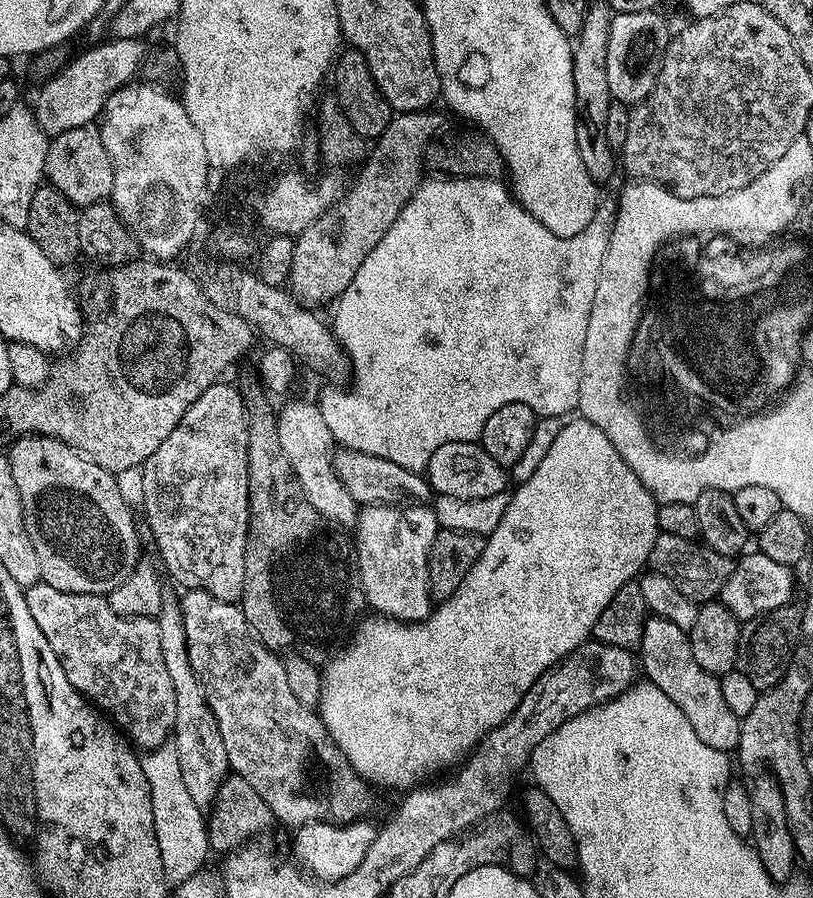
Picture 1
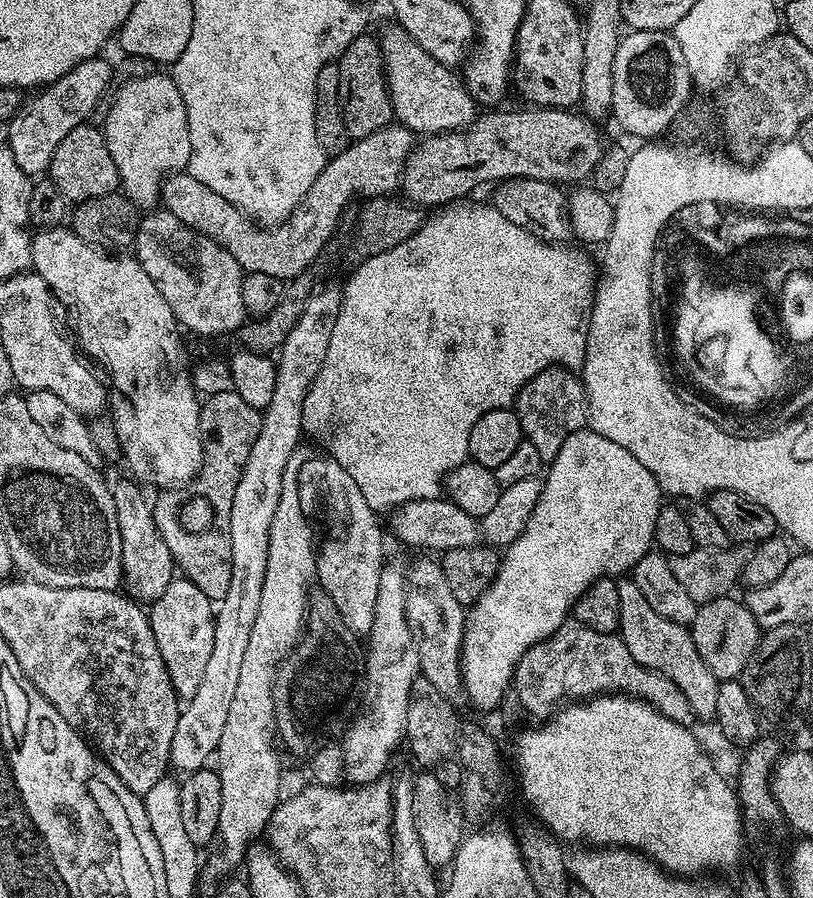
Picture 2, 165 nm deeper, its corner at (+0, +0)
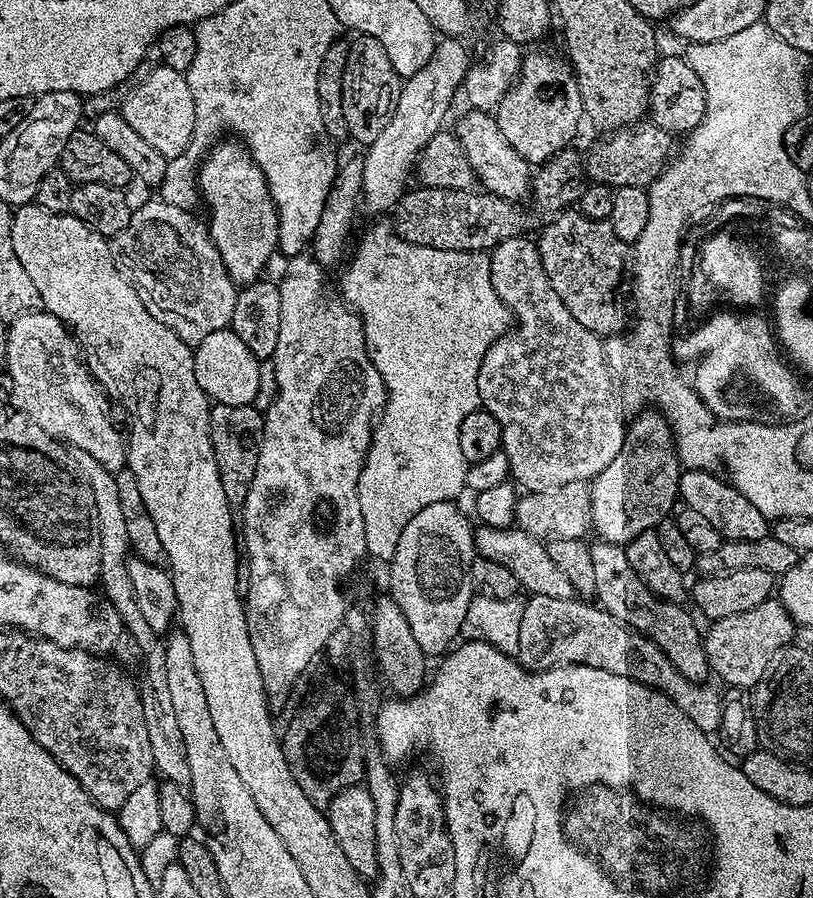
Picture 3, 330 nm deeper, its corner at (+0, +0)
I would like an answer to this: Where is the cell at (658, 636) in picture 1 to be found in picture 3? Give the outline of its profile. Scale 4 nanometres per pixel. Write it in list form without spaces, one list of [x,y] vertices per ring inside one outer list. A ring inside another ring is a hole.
[[[596,542],[591,545],[591,549],[594,558],[595,599],[599,607],[633,633],[645,632],[660,647],[659,655],[670,658],[670,662],[683,676],[691,680],[707,681],[710,669],[704,649],[704,637],[701,629],[696,629],[691,614],[680,608],[684,606],[663,600],[661,596],[651,592],[646,582],[638,578],[634,566],[630,566],[627,551],[621,545]]]

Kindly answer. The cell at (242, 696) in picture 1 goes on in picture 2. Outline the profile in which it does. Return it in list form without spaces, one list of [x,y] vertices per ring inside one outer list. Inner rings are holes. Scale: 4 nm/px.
[[[174,578],[165,593],[153,601],[148,613],[155,642],[166,664],[171,685],[179,699],[190,702],[210,662],[216,630],[215,605],[189,580]]]

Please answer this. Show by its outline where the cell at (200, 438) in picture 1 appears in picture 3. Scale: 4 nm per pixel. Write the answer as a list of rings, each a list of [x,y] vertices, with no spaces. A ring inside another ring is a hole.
[[[213,403],[208,414],[208,425],[222,490],[229,505],[243,505],[250,490],[250,482],[254,482],[254,470],[258,470],[259,440],[264,433],[264,412],[251,404],[230,406]]]

